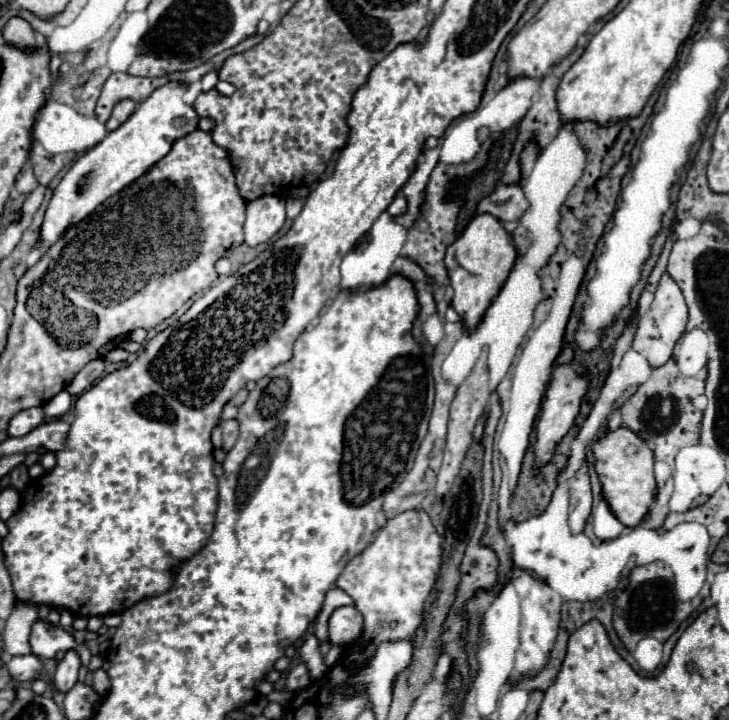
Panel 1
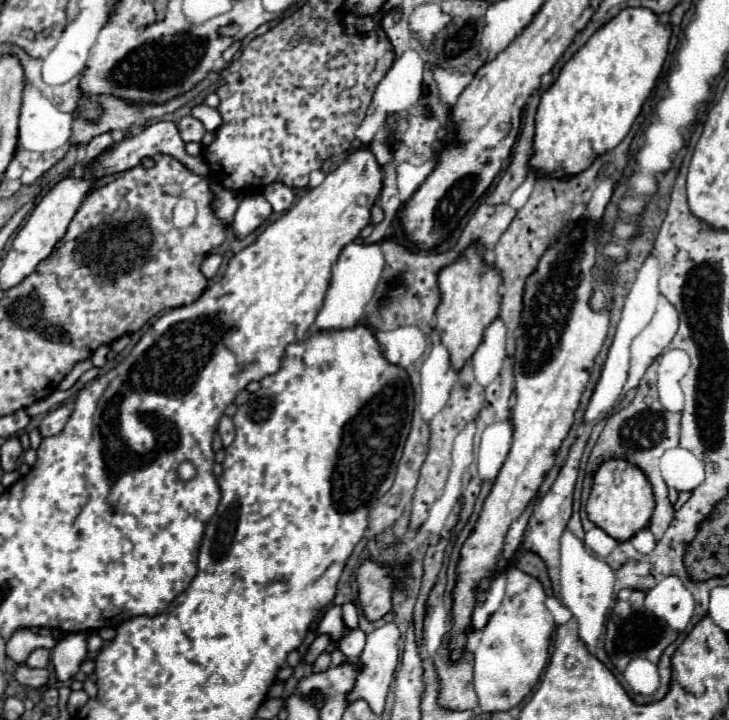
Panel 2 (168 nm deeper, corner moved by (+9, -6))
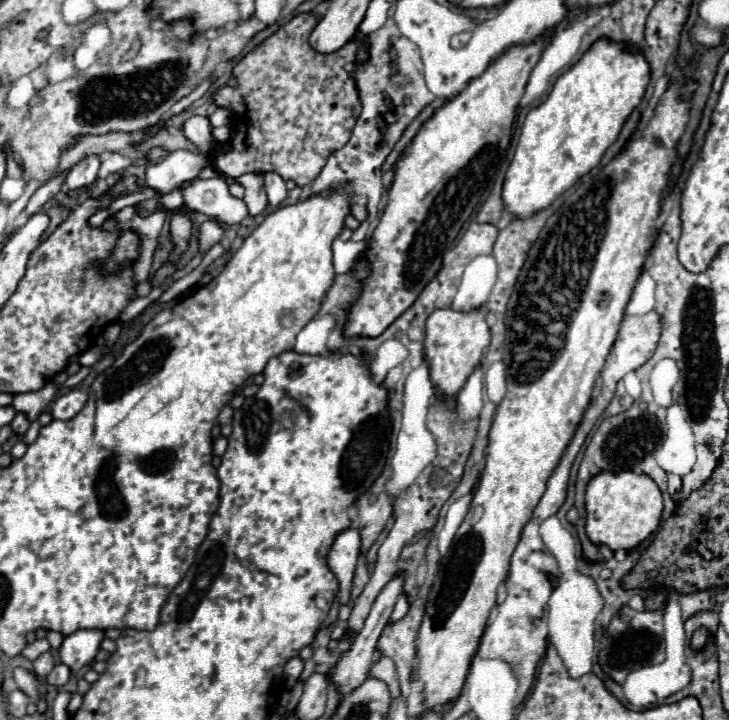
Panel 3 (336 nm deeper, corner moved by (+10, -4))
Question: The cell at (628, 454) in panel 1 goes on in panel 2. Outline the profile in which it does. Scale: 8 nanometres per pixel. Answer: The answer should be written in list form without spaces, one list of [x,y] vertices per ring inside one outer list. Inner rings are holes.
[[[610,458],[602,462],[602,466],[594,472],[592,492],[586,504],[588,518],[600,526],[606,534],[616,538],[618,542],[630,540],[640,528],[644,528],[654,512],[654,494],[648,478],[640,468],[622,458]]]

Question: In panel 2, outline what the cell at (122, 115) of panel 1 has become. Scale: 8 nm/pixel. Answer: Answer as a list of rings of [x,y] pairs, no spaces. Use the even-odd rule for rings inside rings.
[[[104,132],[100,136],[94,136],[90,142],[88,142],[88,148],[86,148],[86,160],[84,162],[90,162],[90,158],[98,158],[98,154],[102,154],[102,150],[108,150],[112,146],[112,134],[110,132]]]

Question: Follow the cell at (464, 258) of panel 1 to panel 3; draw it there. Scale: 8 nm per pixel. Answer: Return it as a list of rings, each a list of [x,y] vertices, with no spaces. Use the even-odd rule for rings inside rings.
[[[451,308],[437,310],[427,318],[425,332],[425,362],[429,366],[429,378],[441,396],[457,396],[467,378],[481,364],[483,352],[489,346],[489,326],[485,312],[453,312]]]

